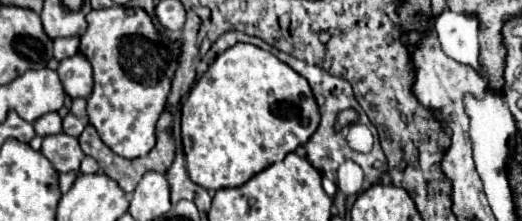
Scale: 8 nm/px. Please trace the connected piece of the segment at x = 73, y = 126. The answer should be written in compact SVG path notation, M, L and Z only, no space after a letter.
M67 114L67 116L63 118L63 132L65 132L65 134L69 134L69 136L73 136L73 138L79 138L79 136L83 134L83 130L85 130L85 122L83 122L81 118L77 118L77 116L73 116L73 114Z

